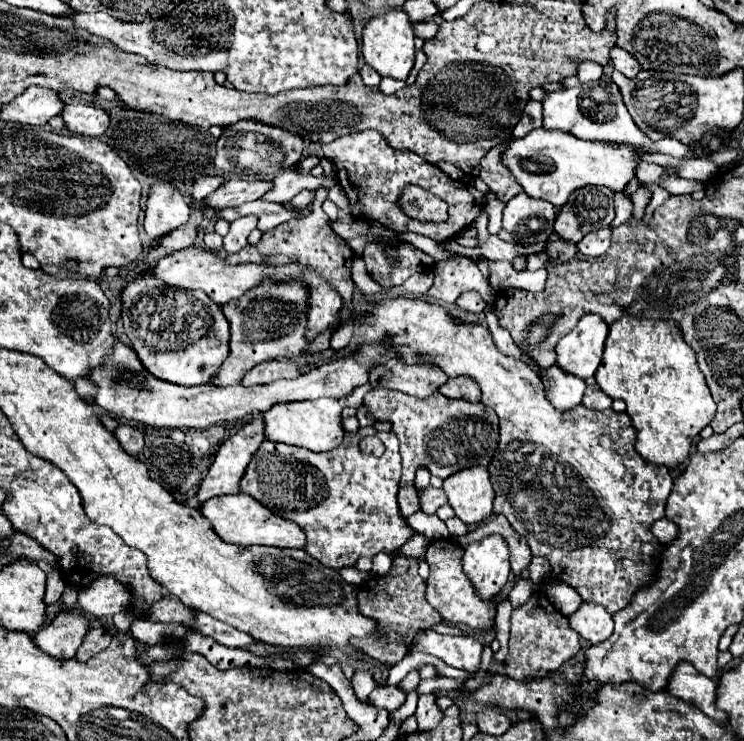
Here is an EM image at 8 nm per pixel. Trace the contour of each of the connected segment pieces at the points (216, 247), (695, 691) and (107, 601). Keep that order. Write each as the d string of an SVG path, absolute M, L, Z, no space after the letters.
M213 230L205 232L205 236L203 236L205 248L207 248L207 250L213 250L213 252L219 252L219 250L221 250L221 240L223 240L223 238L221 238L217 232L213 232Z
M685 660L675 666L675 670L669 678L669 684L667 684L667 690L673 696L697 706L703 714L707 714L711 720L721 724L727 716L713 706L715 688L717 688L717 684L713 678L699 674L695 670L695 666L691 666L691 662L685 662Z
M101 576L79 592L79 608L95 618L111 618L129 604L129 590L113 576Z

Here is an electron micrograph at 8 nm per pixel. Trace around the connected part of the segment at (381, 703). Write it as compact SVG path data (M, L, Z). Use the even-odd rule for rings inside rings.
M377 686L369 694L369 700L373 706L387 708L391 712L391 710L397 710L405 702L405 692L401 692L397 686Z

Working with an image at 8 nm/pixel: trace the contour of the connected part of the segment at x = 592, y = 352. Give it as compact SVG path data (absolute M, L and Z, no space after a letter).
M587 314L557 344L557 366L581 380L595 374L601 364L609 326L599 314Z

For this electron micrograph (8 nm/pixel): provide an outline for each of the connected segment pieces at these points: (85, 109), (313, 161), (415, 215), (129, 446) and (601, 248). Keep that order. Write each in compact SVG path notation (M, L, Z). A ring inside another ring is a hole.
M67 104L59 116L63 118L65 128L81 138L97 138L109 128L109 116L103 110L85 104Z
M309 156L297 164L295 171L302 176L309 175L312 168L318 165L320 160L319 156Z
M405 186L399 196L399 208L413 220L419 222L445 222L447 220L447 204L435 194L419 188Z
M121 424L117 430L115 430L115 438L121 442L121 446L137 456L143 448L145 448L145 440L143 440L143 432L139 432L137 428L129 426L129 424Z
M603 228L597 232L591 232L589 236L585 236L577 248L583 256L601 256L609 250L609 242L611 242L611 228Z

